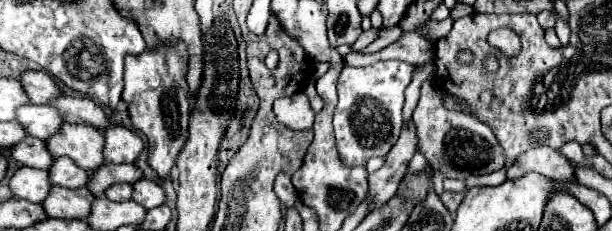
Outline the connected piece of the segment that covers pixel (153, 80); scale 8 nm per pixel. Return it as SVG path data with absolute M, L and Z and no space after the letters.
M184 44L160 46L156 50L144 50L144 56L130 56L126 60L124 92L122 100L128 102L128 114L132 126L146 134L148 140L148 164L156 174L166 180L176 164L180 150L188 140L190 100L186 98L186 48Z

